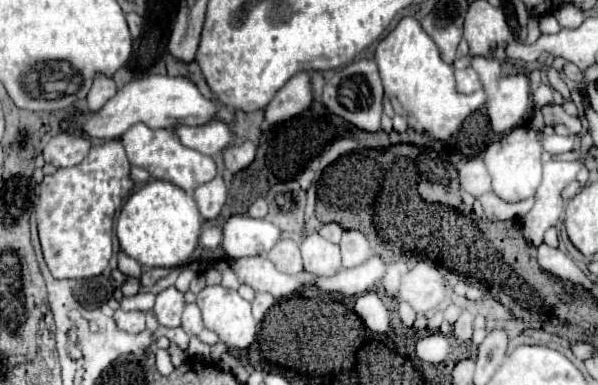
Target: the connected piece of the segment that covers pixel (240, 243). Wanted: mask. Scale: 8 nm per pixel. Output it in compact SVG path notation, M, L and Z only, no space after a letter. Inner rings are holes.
M233 214L223 224L223 250L229 258L267 254L279 240L279 228L267 220L247 214Z

